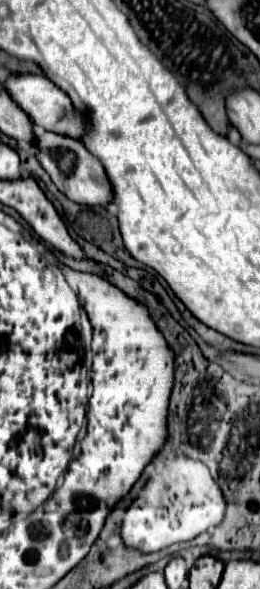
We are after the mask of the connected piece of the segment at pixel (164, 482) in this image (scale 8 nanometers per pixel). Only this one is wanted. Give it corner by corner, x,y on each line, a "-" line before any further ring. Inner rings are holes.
173,453
163,469
149,477
147,485
125,511
119,527
119,537
127,549
139,549
141,553
149,555
175,543
191,541
205,533
209,527
221,525
225,519
225,509
225,495
217,481
211,477
207,465
199,459

